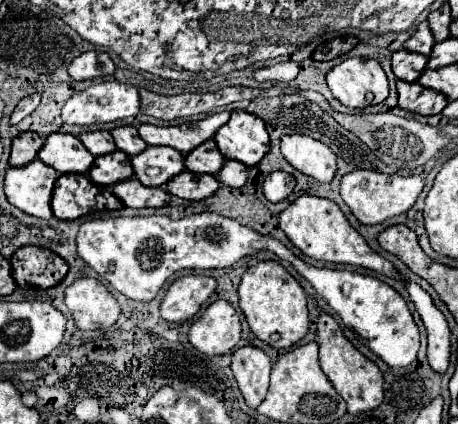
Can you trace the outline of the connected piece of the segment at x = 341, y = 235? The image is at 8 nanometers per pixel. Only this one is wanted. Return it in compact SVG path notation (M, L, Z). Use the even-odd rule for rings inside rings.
M312 195L298 197L280 213L280 229L302 253L306 253L312 259L344 263L344 265L360 265L376 273L382 273L386 277L394 277L394 265L370 249L364 237L348 223L340 207L330 199L312 197Z

